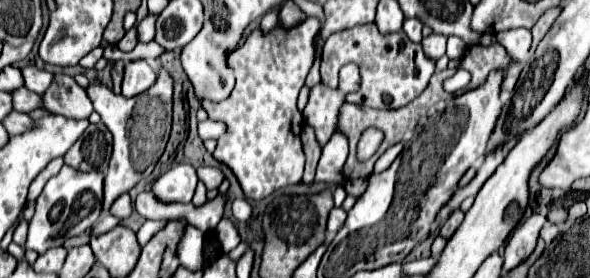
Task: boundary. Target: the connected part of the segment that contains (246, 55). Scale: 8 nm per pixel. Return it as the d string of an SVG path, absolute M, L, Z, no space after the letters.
M307 17L297 27L277 25L269 35L261 35L261 29L255 29L245 43L229 55L229 65L237 75L231 97L219 103L201 101L209 119L227 123L225 135L217 139L213 157L233 169L247 199L259 201L281 187L301 181L305 157L299 135L304 120L297 109L297 95L313 65L317 29L319 21L313 17Z

